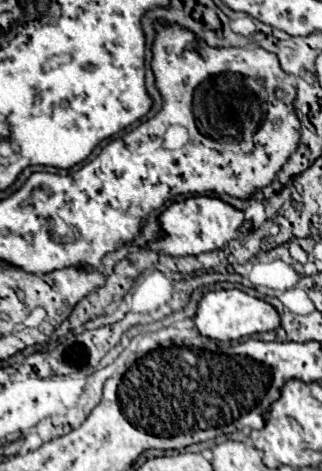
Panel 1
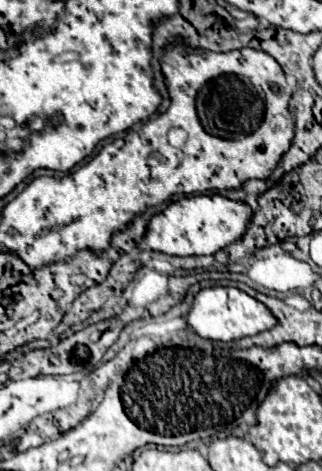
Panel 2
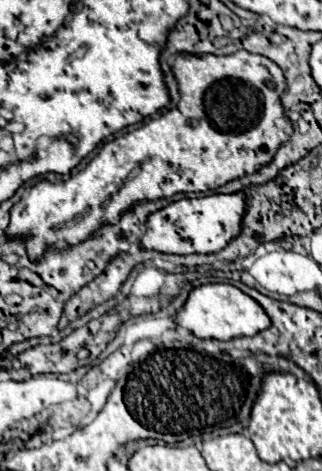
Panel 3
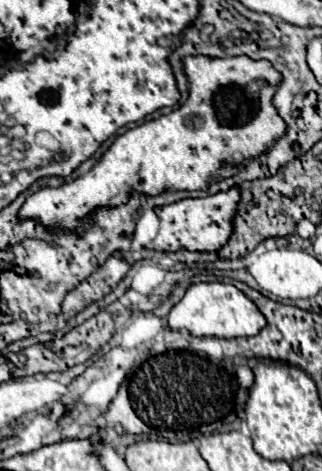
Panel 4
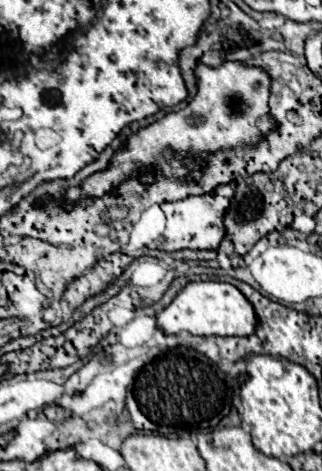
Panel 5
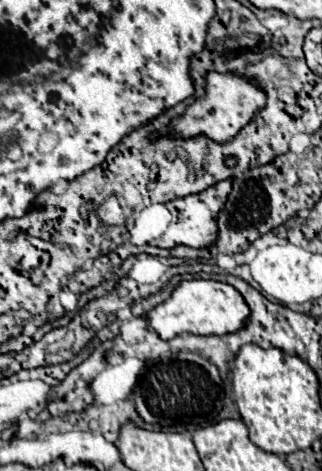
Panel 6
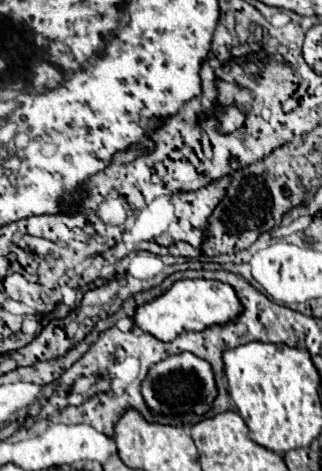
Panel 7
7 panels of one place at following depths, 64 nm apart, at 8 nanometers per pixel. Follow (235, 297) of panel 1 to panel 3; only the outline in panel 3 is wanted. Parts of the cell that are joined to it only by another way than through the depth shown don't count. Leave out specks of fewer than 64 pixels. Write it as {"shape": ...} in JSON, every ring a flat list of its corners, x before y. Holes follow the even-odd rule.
{"shape":[[204,284,194,288,188,296,188,302,176,314,176,322,188,328,198,338,214,338,214,340,232,340,240,336,256,336,258,332,270,328,270,318,264,308,238,290,232,284]]}

